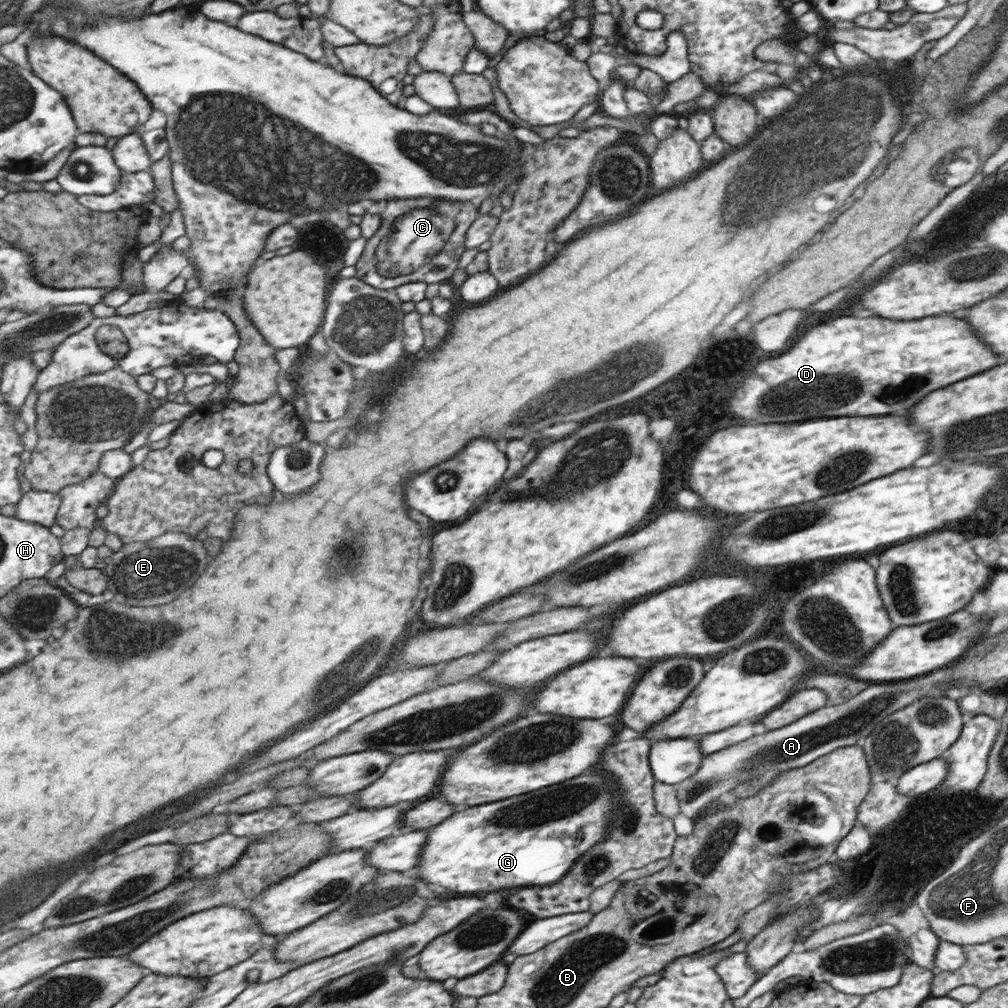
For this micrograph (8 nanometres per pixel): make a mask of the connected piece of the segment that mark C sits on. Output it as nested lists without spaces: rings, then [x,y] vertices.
[[[425,198],[389,200],[385,203],[380,217],[382,224],[373,236],[366,239],[365,248],[354,264],[355,278],[362,279],[369,286],[379,290],[394,290],[396,286],[410,282],[451,285],[451,278],[455,278],[455,270],[459,270],[457,268],[459,258],[467,250],[465,231],[474,224],[476,218],[479,218],[479,206],[475,206],[474,202],[467,202],[467,206],[463,206],[463,202],[453,204],[449,200],[439,202],[439,200],[425,200]]]

